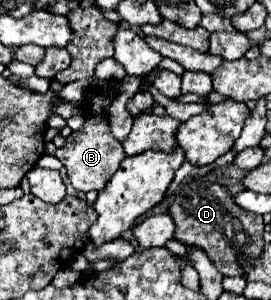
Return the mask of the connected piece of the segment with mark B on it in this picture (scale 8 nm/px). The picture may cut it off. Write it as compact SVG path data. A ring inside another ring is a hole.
M86 88L84 102L82 102L84 126L72 132L66 138L66 144L54 152L54 156L64 164L72 186L80 192L102 190L108 184L108 180L116 174L120 162L126 156L122 152L122 144L112 136L108 124L108 108L116 96L118 96L118 88Z

